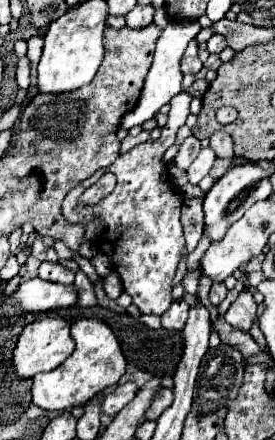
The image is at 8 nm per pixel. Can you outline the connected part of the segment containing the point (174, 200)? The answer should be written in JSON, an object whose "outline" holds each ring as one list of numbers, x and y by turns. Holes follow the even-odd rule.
{"outline":[[180,92,170,100,168,124,162,128,162,136,158,140,146,140,134,146,130,152,120,154,114,164,104,170,98,170,94,176,72,188,62,204,62,214,70,224,88,226,94,220,104,224,102,234,98,236,100,251,110,258,114,272,120,276,124,284,124,292,132,296,132,302,140,308,142,314,164,314,172,304,172,278,180,258,186,252,182,224,180,224,180,208,184,204,182,194,168,178,168,168,164,162,164,152,174,144,176,132,184,126,186,116,190,114,190,100,186,92],[104,172,112,172,116,176,116,188,96,206,80,206,78,198,96,182]]}

